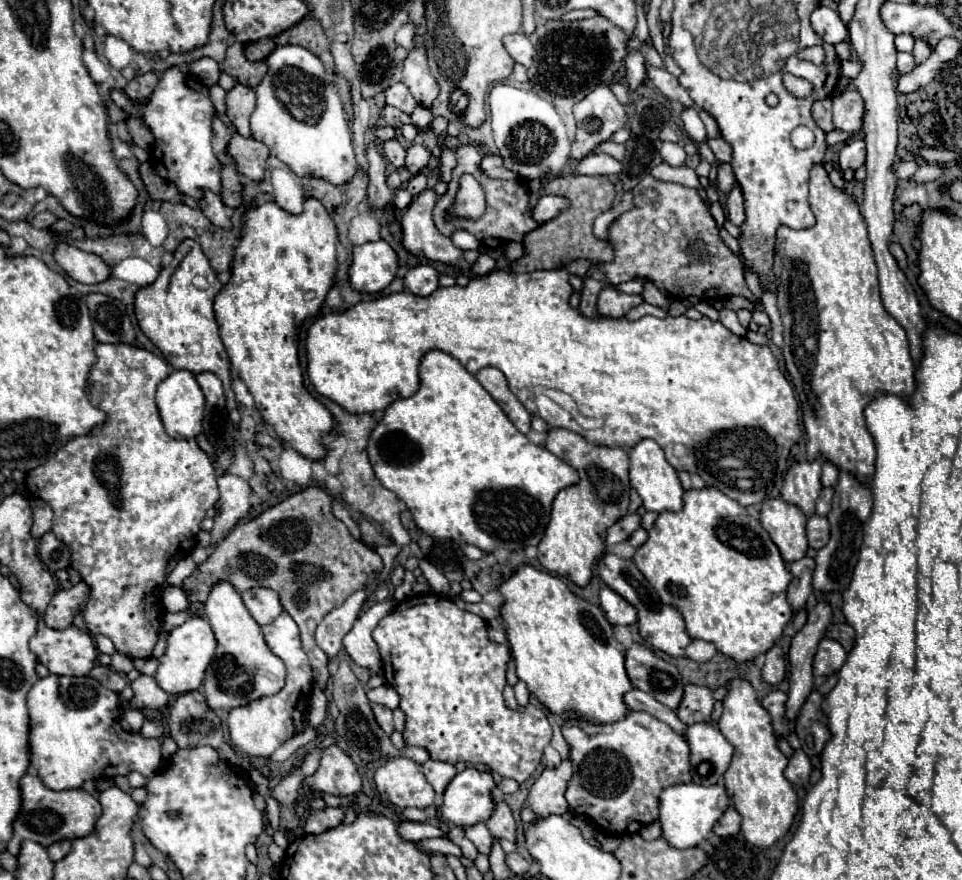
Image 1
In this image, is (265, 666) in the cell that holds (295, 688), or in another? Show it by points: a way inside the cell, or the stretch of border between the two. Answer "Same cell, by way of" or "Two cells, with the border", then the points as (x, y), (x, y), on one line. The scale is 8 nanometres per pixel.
Two cells, with the border (226, 713), (231, 711), (231, 708), (247, 707), (250, 701), (277, 695), (285, 687), (288, 674), (287, 667), (283, 660), (269, 648), (262, 627)

